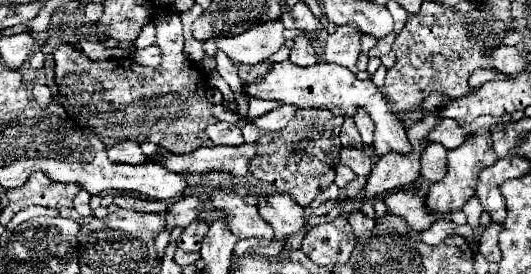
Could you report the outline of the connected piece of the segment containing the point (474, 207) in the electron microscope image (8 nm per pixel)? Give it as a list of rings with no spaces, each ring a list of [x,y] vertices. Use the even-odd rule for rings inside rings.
[[[473,196],[473,198],[467,202],[467,206],[463,208],[463,212],[465,212],[465,216],[467,216],[467,222],[469,222],[473,228],[477,228],[477,226],[479,226],[479,218],[481,218],[481,214],[483,214],[483,208],[481,208],[479,198]]]

